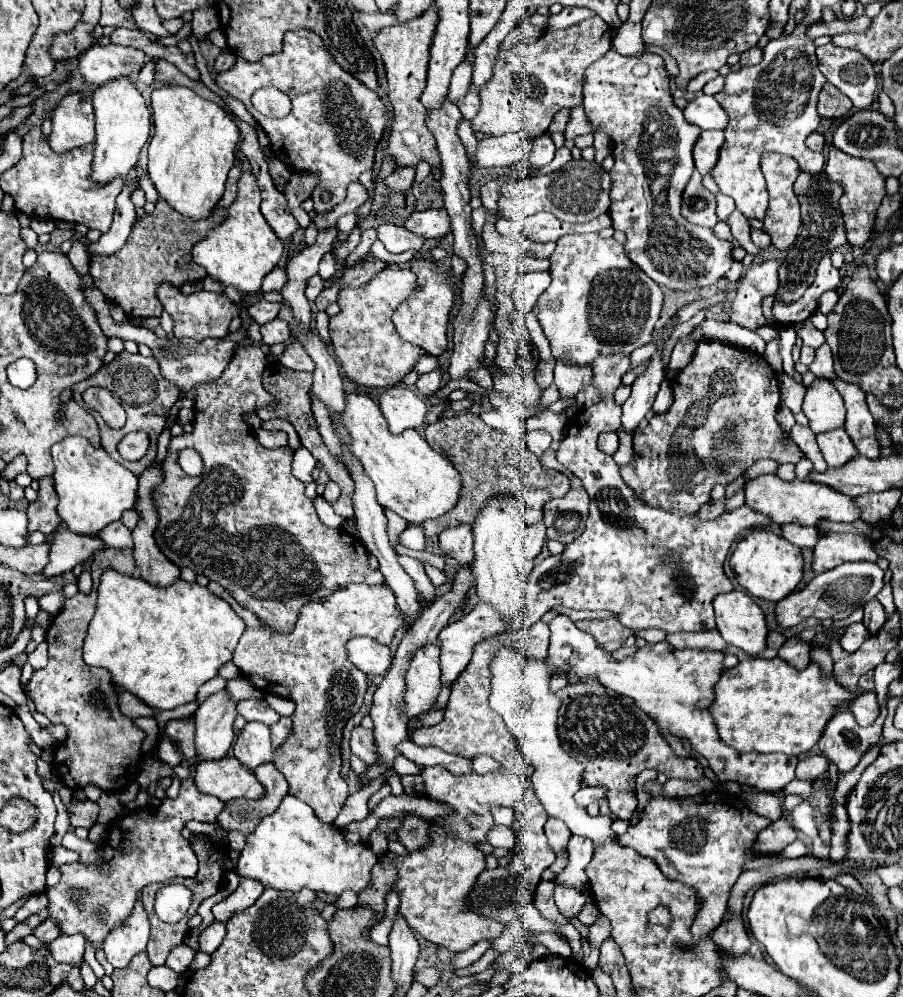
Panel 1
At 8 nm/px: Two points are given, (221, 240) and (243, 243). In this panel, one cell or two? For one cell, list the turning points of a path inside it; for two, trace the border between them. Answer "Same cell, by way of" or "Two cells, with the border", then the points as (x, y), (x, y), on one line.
Same cell, by way of (222, 236), (237, 236)

